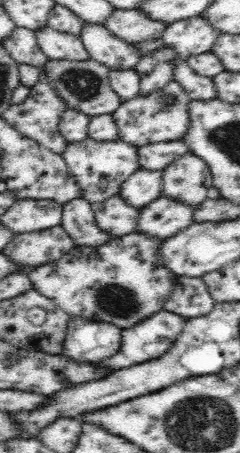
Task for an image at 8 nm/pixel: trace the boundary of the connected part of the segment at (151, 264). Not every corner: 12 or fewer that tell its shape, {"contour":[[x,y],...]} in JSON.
{"contour":[[132,232],[30,271],[71,316],[122,329],[176,277]]}

